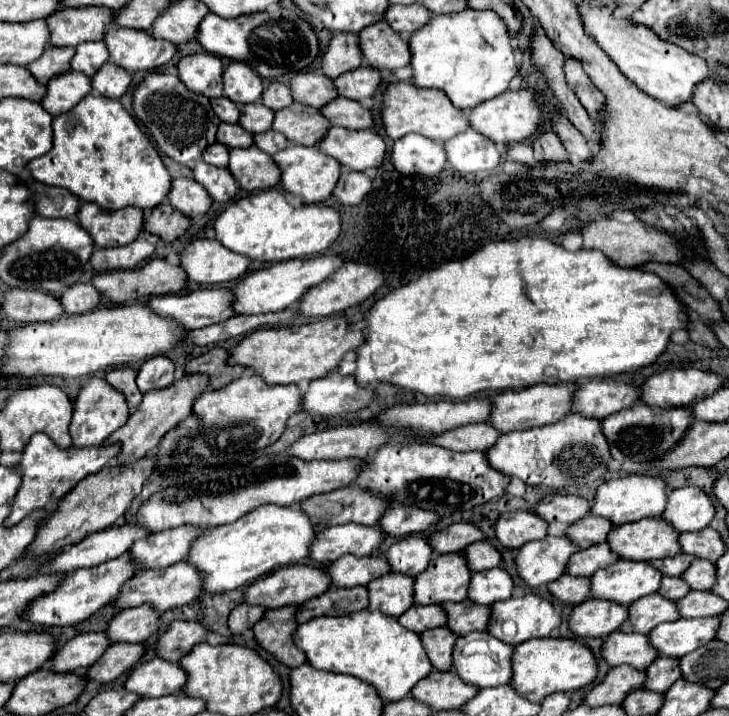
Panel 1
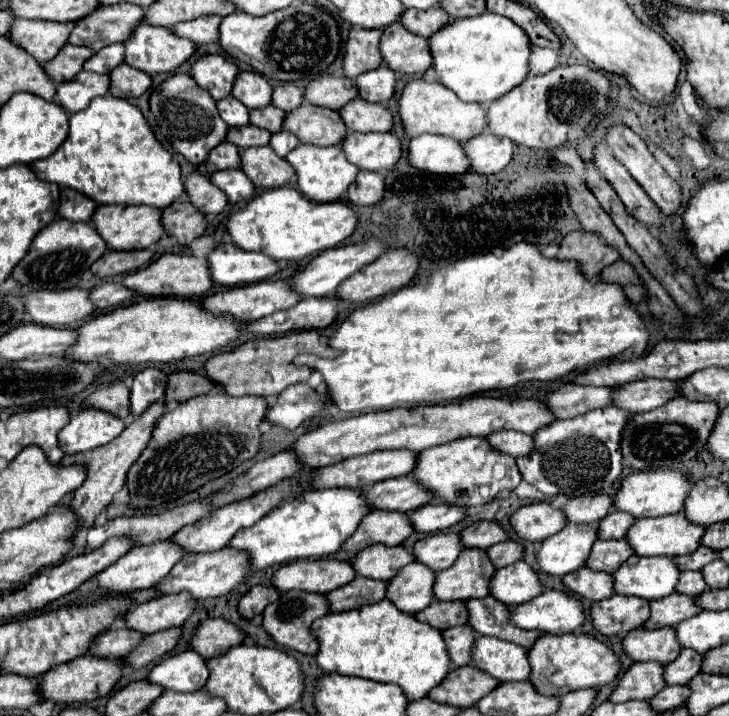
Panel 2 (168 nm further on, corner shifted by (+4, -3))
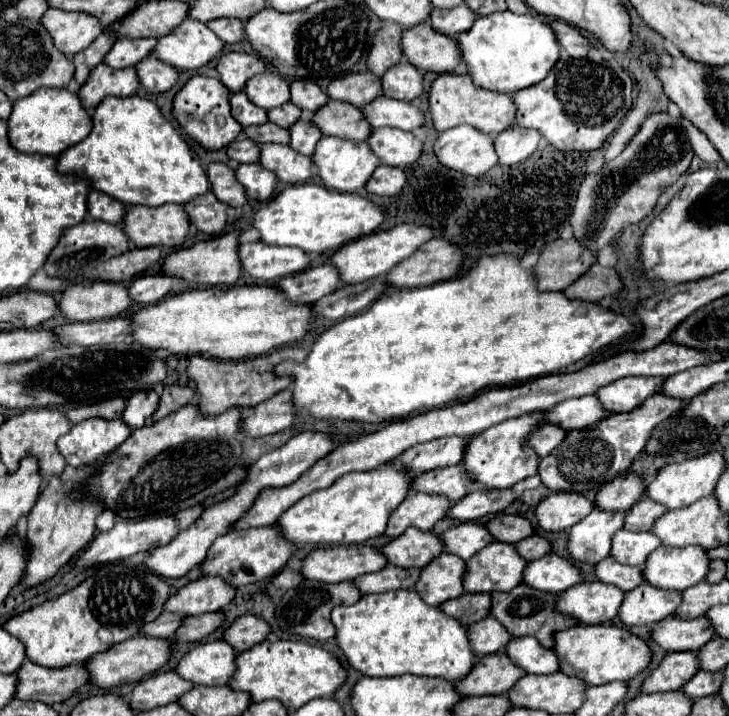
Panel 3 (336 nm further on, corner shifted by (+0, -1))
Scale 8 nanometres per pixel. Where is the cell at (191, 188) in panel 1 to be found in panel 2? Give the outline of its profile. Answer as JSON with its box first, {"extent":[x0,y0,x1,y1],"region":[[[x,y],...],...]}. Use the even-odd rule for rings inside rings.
{"extent":[185,172,227,214],"region":[[[193,172],[185,180],[185,192],[189,200],[205,214],[221,214],[227,206],[227,196],[223,190],[219,190],[209,176],[201,172]]]}

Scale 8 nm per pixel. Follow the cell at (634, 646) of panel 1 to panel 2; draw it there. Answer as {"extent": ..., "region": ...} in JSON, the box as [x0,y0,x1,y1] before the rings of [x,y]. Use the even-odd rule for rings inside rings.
{"extent":[623,626,681,664],"region":[[[669,626],[657,630],[637,628],[625,636],[623,646],[625,652],[631,656],[631,660],[635,662],[657,660],[661,664],[669,664],[681,652],[681,644],[675,636],[675,628]]]}

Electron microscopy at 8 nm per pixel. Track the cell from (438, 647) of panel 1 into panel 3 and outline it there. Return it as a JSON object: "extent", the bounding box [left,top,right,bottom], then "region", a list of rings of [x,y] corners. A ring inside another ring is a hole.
{"extent":[467,616,511,656],"region":[[[493,616],[471,624],[467,632],[469,632],[471,650],[475,656],[487,656],[497,650],[503,650],[511,638],[507,630],[503,630],[503,626]]]}

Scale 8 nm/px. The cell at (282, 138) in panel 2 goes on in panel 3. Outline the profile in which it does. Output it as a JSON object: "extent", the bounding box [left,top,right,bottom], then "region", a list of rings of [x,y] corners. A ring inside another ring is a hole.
{"extent":[289,120,321,156],"region":[[[297,120],[291,128],[289,128],[289,134],[291,134],[291,142],[289,146],[293,150],[297,150],[299,154],[305,154],[305,156],[311,156],[313,150],[315,150],[315,144],[317,140],[321,138],[319,130],[307,122],[307,120]]]}

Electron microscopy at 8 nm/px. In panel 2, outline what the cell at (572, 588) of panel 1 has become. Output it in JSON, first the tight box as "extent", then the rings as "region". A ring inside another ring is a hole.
{"extent":[563,568,615,602],"region":[[[581,568],[579,572],[571,572],[571,574],[563,576],[563,582],[571,590],[575,590],[579,596],[593,600],[593,602],[611,598],[615,594],[613,574],[593,570],[593,568]]]}

